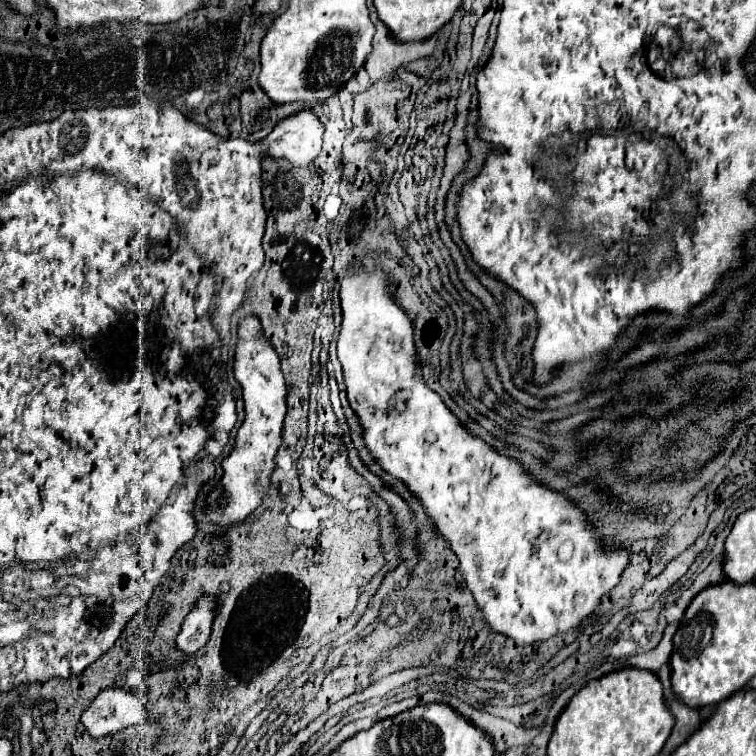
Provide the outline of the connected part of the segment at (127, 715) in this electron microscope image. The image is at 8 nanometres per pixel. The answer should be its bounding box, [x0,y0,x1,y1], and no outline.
[80,688,148,738]

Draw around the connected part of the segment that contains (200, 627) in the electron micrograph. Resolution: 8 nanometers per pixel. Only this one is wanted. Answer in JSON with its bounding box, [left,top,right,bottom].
[174,596,214,654]

